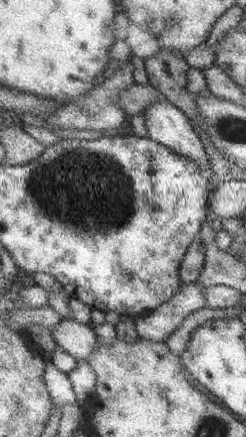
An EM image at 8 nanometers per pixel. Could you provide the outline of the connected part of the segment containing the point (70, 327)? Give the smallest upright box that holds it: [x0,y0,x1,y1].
[46,319,98,362]

